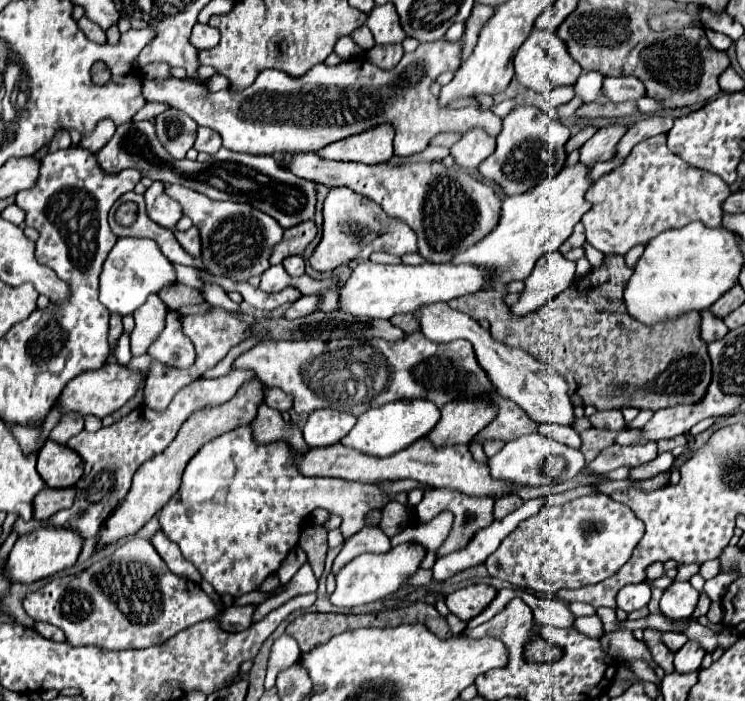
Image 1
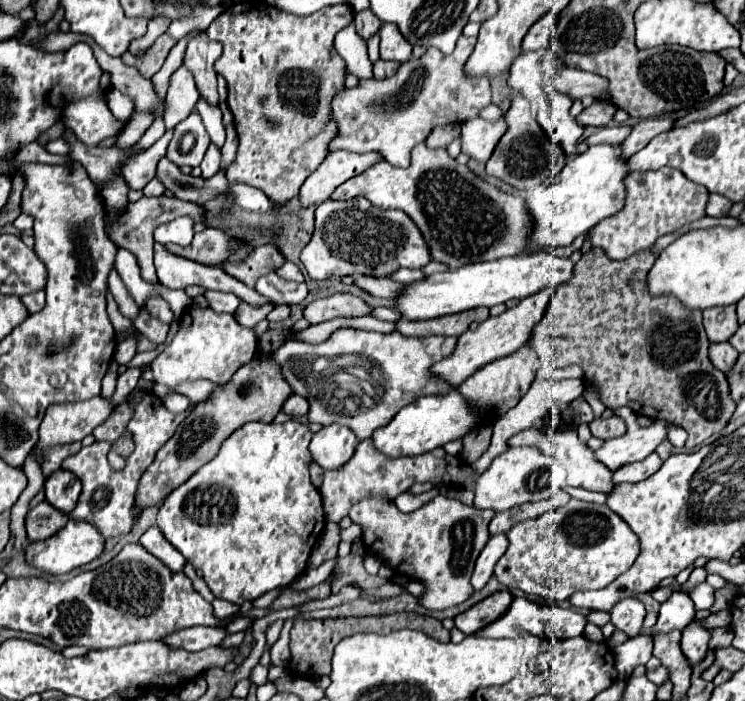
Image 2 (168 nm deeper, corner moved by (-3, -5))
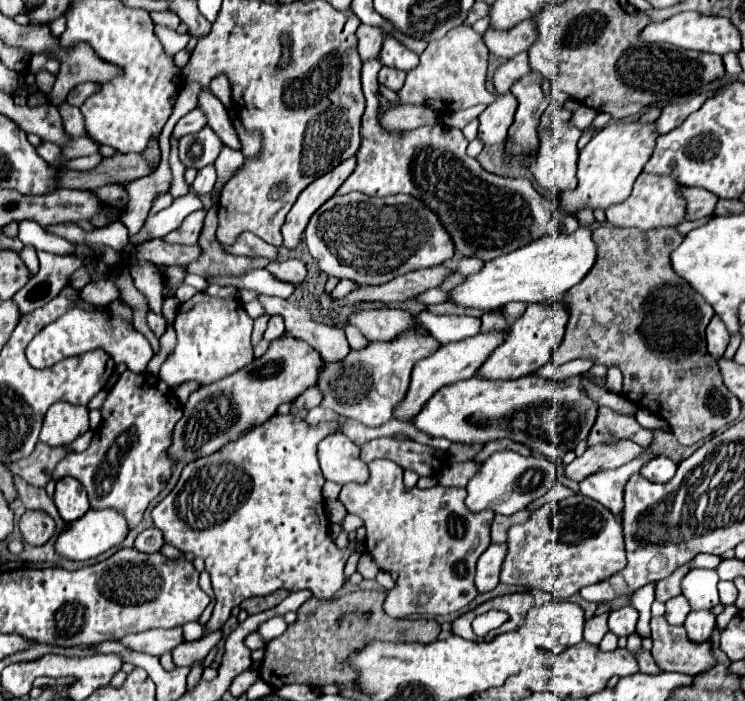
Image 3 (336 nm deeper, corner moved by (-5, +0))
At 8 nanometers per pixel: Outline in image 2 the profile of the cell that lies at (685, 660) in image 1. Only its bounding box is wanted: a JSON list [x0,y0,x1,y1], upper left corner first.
[680,622,710,666]

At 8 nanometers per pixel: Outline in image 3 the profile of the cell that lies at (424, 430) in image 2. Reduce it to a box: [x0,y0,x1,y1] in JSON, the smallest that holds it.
[410,375,598,459]

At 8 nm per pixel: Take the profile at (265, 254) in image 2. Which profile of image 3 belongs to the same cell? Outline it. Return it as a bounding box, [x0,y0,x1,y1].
[188,207,270,277]

